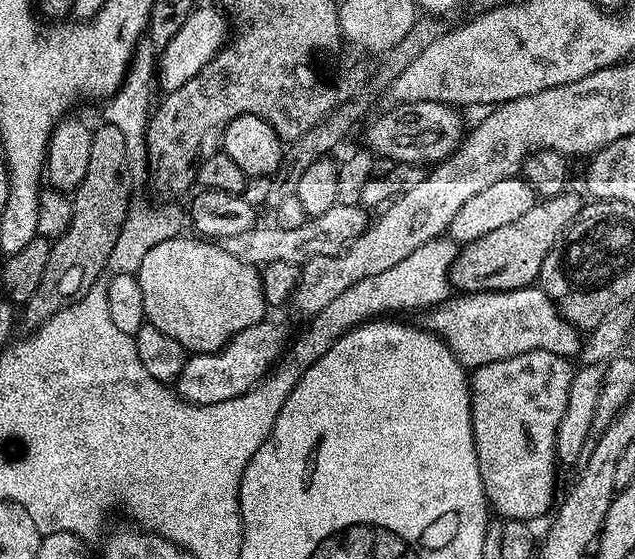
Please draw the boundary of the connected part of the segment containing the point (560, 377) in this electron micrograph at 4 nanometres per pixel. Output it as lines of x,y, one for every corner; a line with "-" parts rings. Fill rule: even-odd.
531,350
513,358
498,360
494,364
477,366
471,371
472,431
478,456
478,472
482,476
488,505
495,513
497,510
501,514
497,514
501,519
531,523
532,518
540,518
548,509
553,509
554,499
557,497
556,437
558,426
562,424
562,416
566,412
566,400
570,396
574,373
572,364
569,359
554,352

